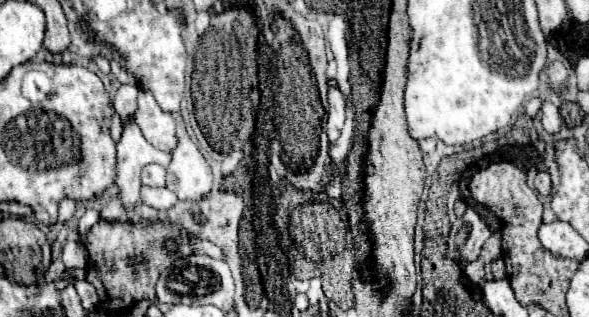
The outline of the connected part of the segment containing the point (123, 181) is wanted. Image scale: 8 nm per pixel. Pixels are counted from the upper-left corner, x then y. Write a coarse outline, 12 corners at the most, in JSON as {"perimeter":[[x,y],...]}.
{"perimeter":[[133,118],[117,142],[117,184],[127,208],[141,202],[141,168],[167,167]]}

